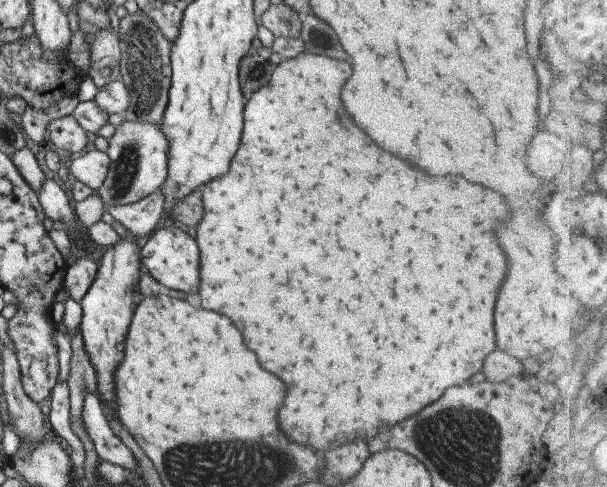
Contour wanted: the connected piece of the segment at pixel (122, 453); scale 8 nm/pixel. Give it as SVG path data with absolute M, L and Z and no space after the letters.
M83 392L81 419L85 431L92 440L92 446L95 446L98 459L117 464L129 471L136 468L132 452L110 432L95 393Z

